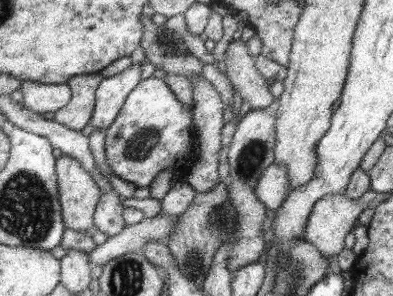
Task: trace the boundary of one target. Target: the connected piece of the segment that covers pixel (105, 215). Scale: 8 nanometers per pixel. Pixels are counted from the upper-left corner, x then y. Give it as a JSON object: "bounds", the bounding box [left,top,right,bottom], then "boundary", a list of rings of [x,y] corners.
{"bounds":[95,190,126,237],"boundary":[[[114,190],[104,191],[95,215],[95,228],[109,237],[120,235],[126,229],[122,198]]]}

